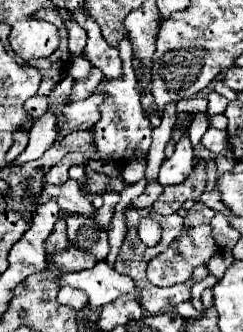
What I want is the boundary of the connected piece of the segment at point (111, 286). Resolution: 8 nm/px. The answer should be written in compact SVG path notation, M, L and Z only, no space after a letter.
M104 260L96 262L96 266L90 270L64 274L60 278L60 284L84 290L90 296L90 304L96 308L102 308L104 304L112 302L114 298L118 298L122 294L130 294L130 296L138 298L138 290L134 286L134 282L130 278L118 274L116 270L112 270L108 266L108 262L104 262Z

